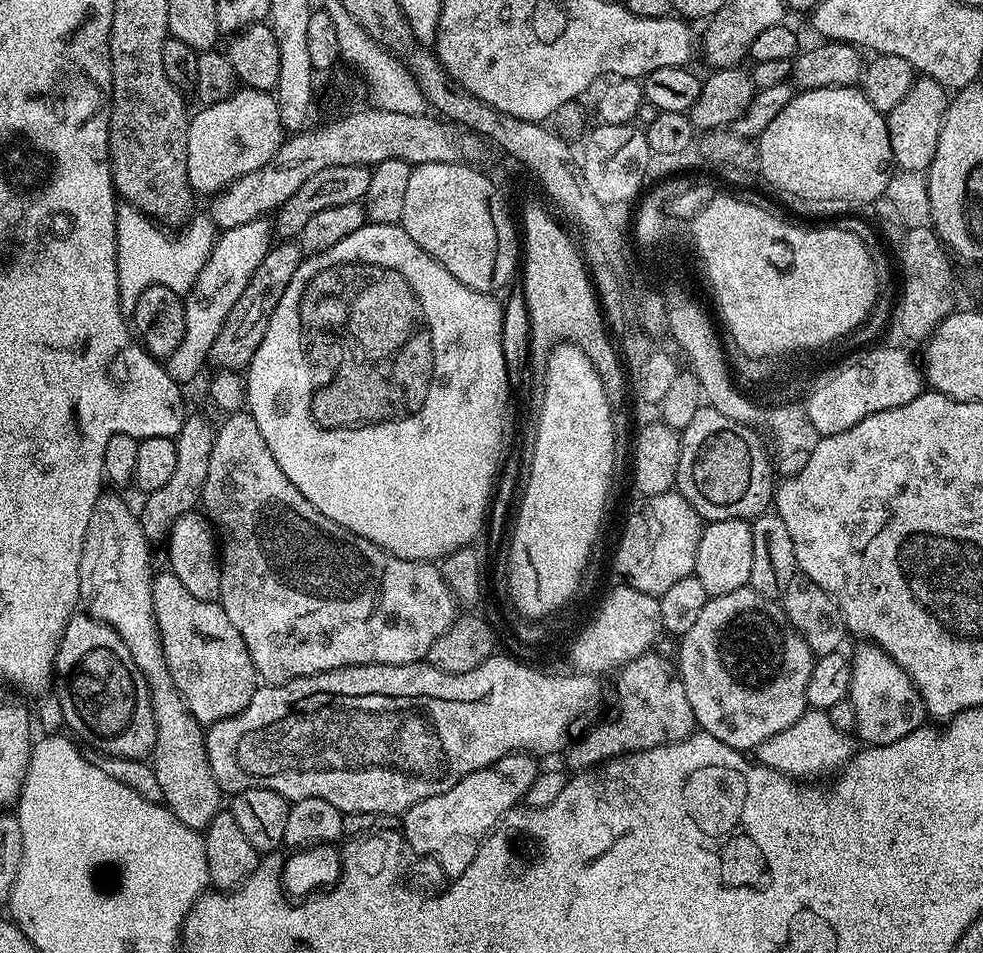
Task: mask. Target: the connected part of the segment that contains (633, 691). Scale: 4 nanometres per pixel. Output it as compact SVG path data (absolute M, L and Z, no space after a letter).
M657 654L639 656L619 669L616 680L616 713L596 724L572 749L569 747L567 767L572 770L595 768L615 756L629 752L645 752L647 748L685 740L697 727L690 698L686 698L679 675Z

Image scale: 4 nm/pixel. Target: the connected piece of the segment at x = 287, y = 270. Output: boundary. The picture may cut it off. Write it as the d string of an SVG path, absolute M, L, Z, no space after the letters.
M280 242L269 248L258 270L250 274L250 282L246 282L242 298L234 302L234 310L230 310L226 322L222 322L218 338L214 338L214 346L208 355L213 369L221 372L240 372L247 369L248 363L254 358L254 350L258 350L262 342L262 334L266 334L266 326L270 326L270 314L274 314L274 306L278 306L282 294L286 294L286 286L290 286L290 278L294 278L294 270L298 270L301 259L299 243Z

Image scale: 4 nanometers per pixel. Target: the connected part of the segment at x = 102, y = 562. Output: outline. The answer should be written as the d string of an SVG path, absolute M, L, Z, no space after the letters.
M105 491L96 500L94 510L90 514L90 526L84 535L84 545L82 546L82 562L80 563L80 599L88 600L87 615L101 620L103 624L108 624L122 642L126 642L126 650L130 650L130 658L142 670L142 674L148 683L148 693L152 695L152 713L156 723L156 744L152 747L150 765L157 775L158 784L162 788L164 795L163 803L186 826L203 830L220 811L222 811L222 793L218 782L212 773L210 758L206 750L206 728L200 724L194 714L186 706L174 678L166 664L166 654L162 650L160 641L160 631L156 625L154 614L154 602L152 601L152 578L154 567L152 568L152 556L150 545L146 534L142 534L140 517L126 501L115 491Z

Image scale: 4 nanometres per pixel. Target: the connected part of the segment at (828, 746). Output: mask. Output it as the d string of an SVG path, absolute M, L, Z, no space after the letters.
M808 708L794 726L786 726L778 734L766 738L766 742L754 749L754 756L759 763L765 764L793 778L810 778L812 774L839 769L848 763L854 755L853 737L849 733L838 730L834 722L830 722L827 711L823 708Z

